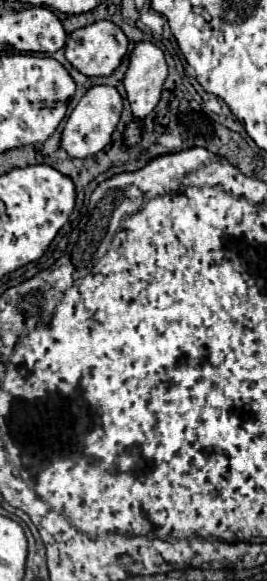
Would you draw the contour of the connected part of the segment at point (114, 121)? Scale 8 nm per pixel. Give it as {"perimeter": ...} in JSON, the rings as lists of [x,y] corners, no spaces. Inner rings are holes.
{"perimeter":[[[92,86],[82,96],[82,100],[78,102],[78,106],[74,108],[74,112],[70,114],[70,118],[66,122],[66,128],[62,132],[64,150],[74,158],[86,158],[86,156],[98,154],[110,142],[112,132],[116,130],[116,126],[120,122],[120,114],[122,114],[120,92],[112,86]]]}

